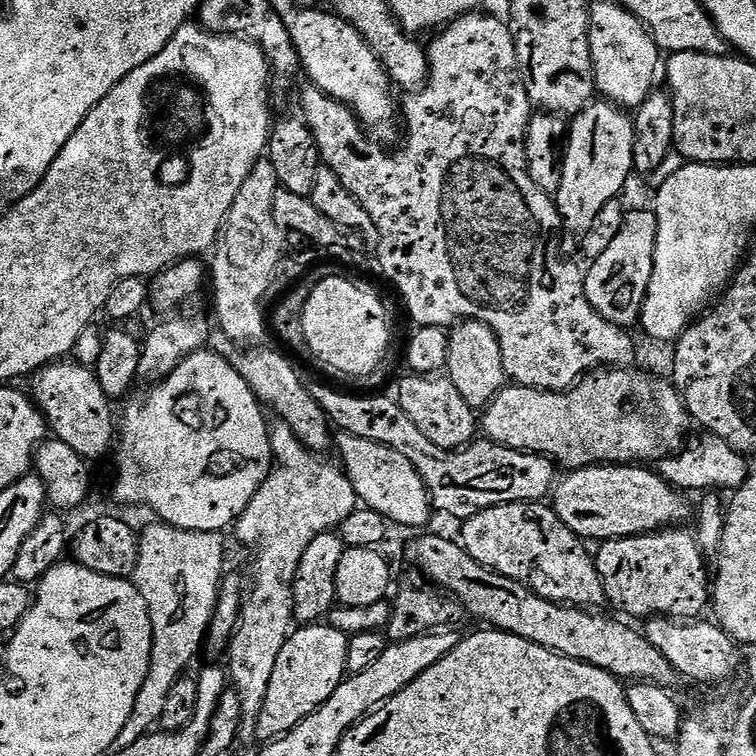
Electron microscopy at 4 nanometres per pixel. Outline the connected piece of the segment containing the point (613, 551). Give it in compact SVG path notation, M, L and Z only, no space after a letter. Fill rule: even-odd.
M673 526L670 528L665 528L663 532L648 532L644 536L624 536L621 540L606 540L599 545L600 553L597 551L595 553L594 559L596 561L596 569L598 574L602 578L604 583L604 595L606 597L607 603L613 604L620 613L625 617L628 616L644 616L643 618L655 618L657 616L666 616L669 618L696 618L701 615L700 612L704 607L709 607L710 604L710 564L708 564L704 559L706 559L706 553L703 548L701 548L699 542L696 541L695 535L691 531L683 532L683 527Z

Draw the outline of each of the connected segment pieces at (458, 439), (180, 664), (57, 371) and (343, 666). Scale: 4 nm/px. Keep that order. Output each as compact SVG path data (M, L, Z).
M408 374L408 377L400 384L398 403L402 406L404 413L410 418L410 422L414 422L414 426L418 426L418 430L422 430L422 434L426 434L426 438L430 438L430 442L434 442L434 446L438 446L442 450L455 452L457 448L466 448L477 439L477 409L470 407L466 402L466 398L462 398L462 394L458 394L458 386L454 386L451 380L447 378Z
M152 524L148 529L143 529L140 532L140 557L138 558L134 583L139 588L142 598L146 598L146 606L150 614L150 622L152 623L152 661L150 662L150 670L146 676L146 682L142 684L142 690L138 692L138 698L134 702L134 710L130 714L126 726L122 726L122 734L118 734L118 738L116 739L115 747L117 749L134 746L134 742L138 742L143 736L149 735L159 725L162 718L162 710L166 706L166 697L169 696L170 690L174 690L174 682L178 682L178 678L185 675L187 668L184 667L199 654L200 648L202 652L202 649L205 647L208 627L214 618L214 610L220 597L220 585L223 584L226 575L226 569L224 569L224 538L218 532L202 532L193 530L188 526L185 526L185 528L175 528L172 524Z
M68 362L48 364L35 373L30 380L30 395L44 413L51 435L78 450L84 460L95 462L108 451L109 455L118 440L118 420L112 417L114 404L102 390L95 371L89 365L64 363Z
M317 622L300 626L288 637L286 646L282 646L282 654L278 654L278 666L274 666L274 678L268 687L268 693L262 704L260 716L256 720L255 739L260 742L271 742L285 736L298 722L302 722L314 710L318 710L338 690L340 683L346 679L348 667L348 642L350 637L345 632L334 630L327 622Z

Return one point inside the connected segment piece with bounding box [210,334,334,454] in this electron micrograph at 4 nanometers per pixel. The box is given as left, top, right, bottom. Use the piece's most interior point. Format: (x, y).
(272, 378)

